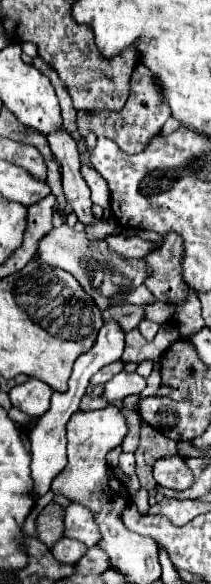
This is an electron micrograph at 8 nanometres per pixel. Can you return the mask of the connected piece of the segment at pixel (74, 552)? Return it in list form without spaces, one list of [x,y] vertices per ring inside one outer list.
[[[60,538],[54,546],[52,546],[52,554],[54,558],[58,558],[58,562],[62,564],[74,564],[76,560],[80,560],[86,552],[86,544],[78,542],[78,540],[70,540],[70,538]]]

